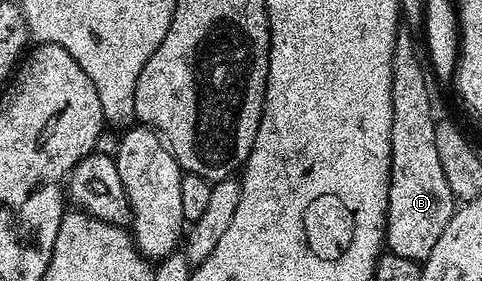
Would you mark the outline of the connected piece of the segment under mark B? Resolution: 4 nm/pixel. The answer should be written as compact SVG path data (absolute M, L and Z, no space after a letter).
M408 29L397 30L394 57L392 58L392 124L390 125L390 185L388 186L388 226L386 247L391 254L423 261L430 257L430 249L442 237L442 229L450 225L450 217L455 213L458 201L452 196L446 173L442 173L442 161L438 158L438 145L434 145L436 119L432 115L432 95L428 92L429 72L425 64L420 64L422 55L416 52L416 43Z

